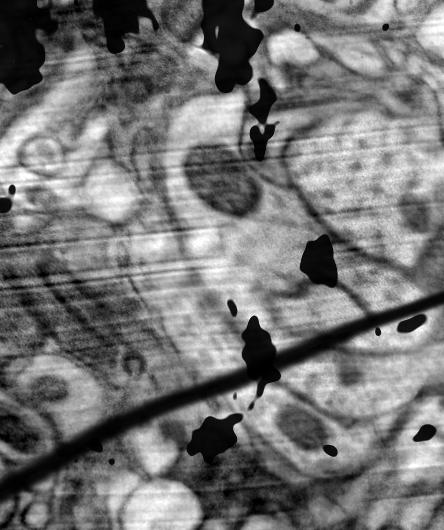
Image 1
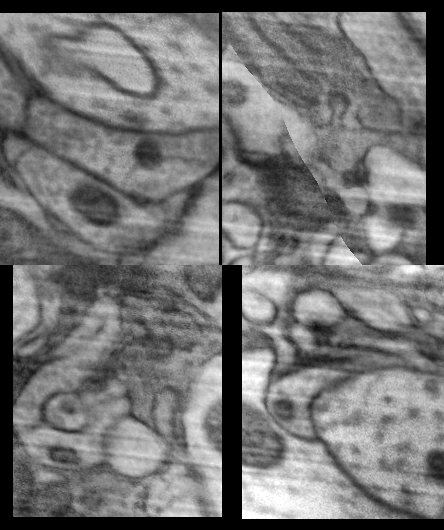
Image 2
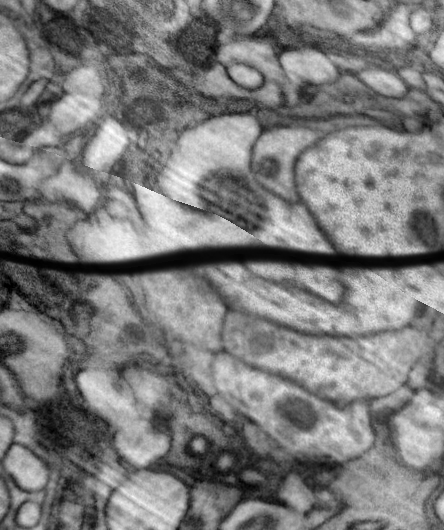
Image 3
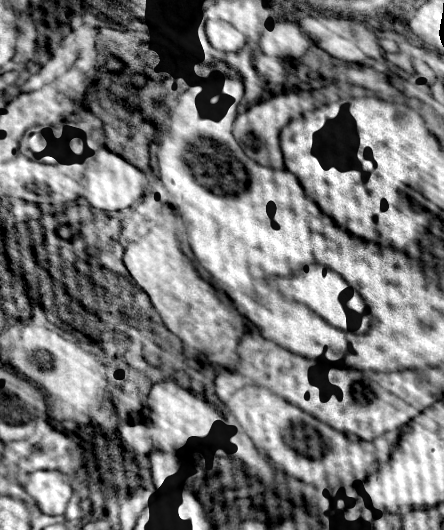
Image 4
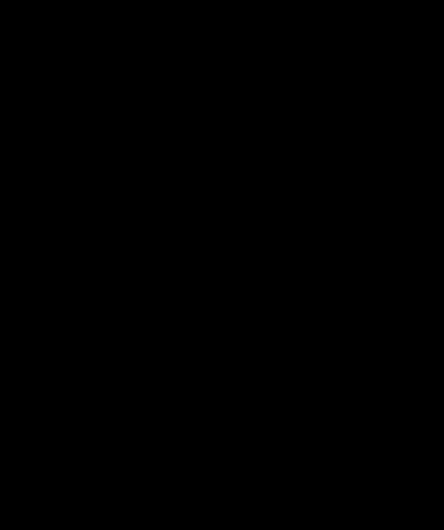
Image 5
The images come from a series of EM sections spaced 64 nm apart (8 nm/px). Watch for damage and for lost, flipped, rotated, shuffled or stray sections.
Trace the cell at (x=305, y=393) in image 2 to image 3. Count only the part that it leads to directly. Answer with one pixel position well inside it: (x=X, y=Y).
(x=273, y=158)

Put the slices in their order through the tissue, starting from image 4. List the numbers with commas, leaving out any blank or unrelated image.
4, 2, 1, 3

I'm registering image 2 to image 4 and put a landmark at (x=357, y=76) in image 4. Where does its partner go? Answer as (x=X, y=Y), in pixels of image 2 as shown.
(x=389, y=345)

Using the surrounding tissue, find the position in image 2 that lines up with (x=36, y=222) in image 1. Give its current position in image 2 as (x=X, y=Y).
(x=54, y=476)

